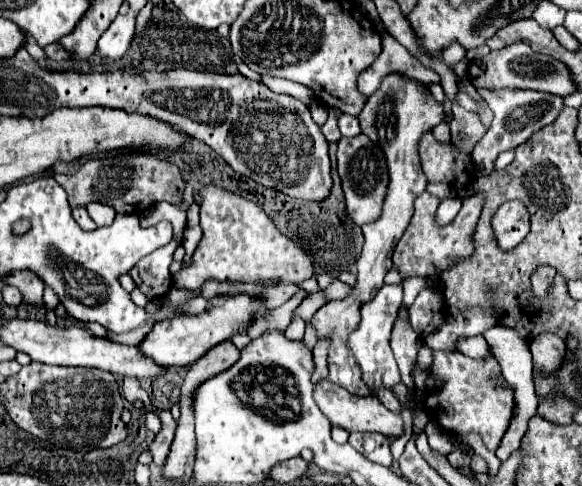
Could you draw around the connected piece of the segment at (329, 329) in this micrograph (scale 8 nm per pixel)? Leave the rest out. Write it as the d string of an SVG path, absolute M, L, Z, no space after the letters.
M390 73L382 79L376 93L366 101L358 119L360 119L362 133L374 145L380 145L380 149L384 151L386 161L388 161L390 183L388 183L386 199L382 205L382 215L376 221L362 225L366 241L364 241L362 255L358 259L356 285L344 299L326 303L324 307L320 307L316 311L316 315L310 319L310 325L316 329L318 339L330 339L330 347L328 347L330 375L328 375L328 379L332 383L344 387L352 395L366 397L372 391L364 385L360 365L352 357L352 351L346 347L348 333L352 333L352 329L356 329L356 325L360 323L360 307L366 301L372 301L376 297L376 293L382 289L384 275L392 269L392 251L394 251L396 243L400 241L400 237L404 235L408 221L414 213L414 199L420 193L424 193L424 189L428 185L428 179L424 177L422 163L418 157L418 141L426 131L432 131L444 119L444 107L438 105L438 101L432 97L432 93L428 91L428 87L424 83L410 79L404 73Z

